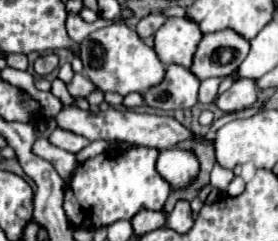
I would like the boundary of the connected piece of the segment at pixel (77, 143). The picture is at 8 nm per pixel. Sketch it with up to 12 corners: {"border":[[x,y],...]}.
{"border":[[54,129],[52,145],[78,153],[90,143],[86,137],[66,129]]}

